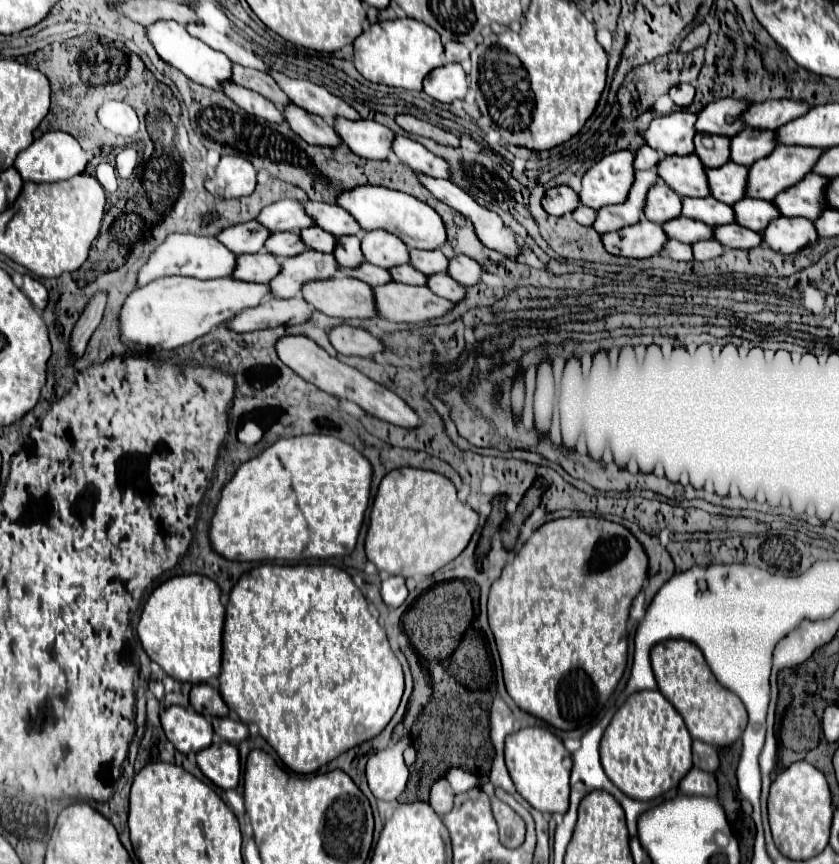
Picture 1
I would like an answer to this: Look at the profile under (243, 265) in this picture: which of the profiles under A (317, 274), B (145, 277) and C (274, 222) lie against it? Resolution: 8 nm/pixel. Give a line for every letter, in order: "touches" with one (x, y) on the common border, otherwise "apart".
A: touches (277, 273)
B: touches (235, 266)
C: apart

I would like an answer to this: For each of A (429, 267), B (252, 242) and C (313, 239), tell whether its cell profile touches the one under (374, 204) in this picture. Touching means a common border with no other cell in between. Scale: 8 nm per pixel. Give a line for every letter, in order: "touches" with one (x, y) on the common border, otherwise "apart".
A: touches (424, 249)
B: apart
C: apart

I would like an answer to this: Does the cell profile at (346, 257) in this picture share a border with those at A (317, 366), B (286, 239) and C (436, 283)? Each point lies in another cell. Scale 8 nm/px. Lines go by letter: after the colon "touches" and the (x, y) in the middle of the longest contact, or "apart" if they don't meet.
A: apart
B: apart
C: apart

